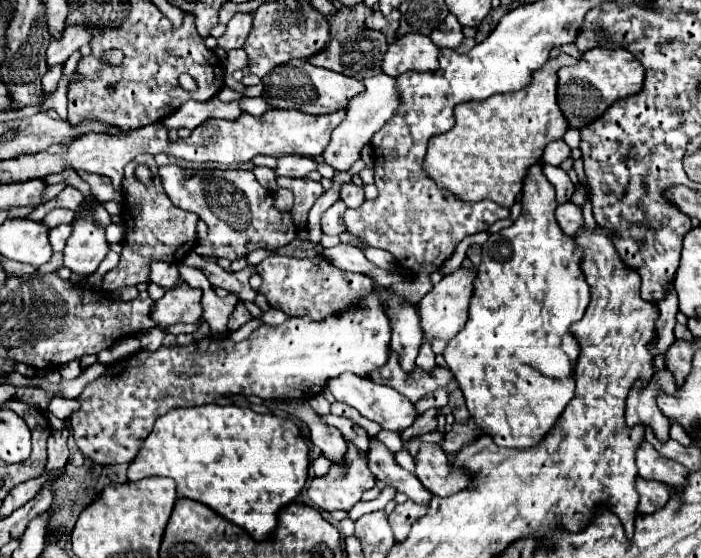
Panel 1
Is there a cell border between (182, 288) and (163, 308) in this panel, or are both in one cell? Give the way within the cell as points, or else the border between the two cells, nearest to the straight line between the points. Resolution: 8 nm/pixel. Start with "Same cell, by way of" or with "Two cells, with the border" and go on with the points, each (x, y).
Same cell, by way of (180, 307)

